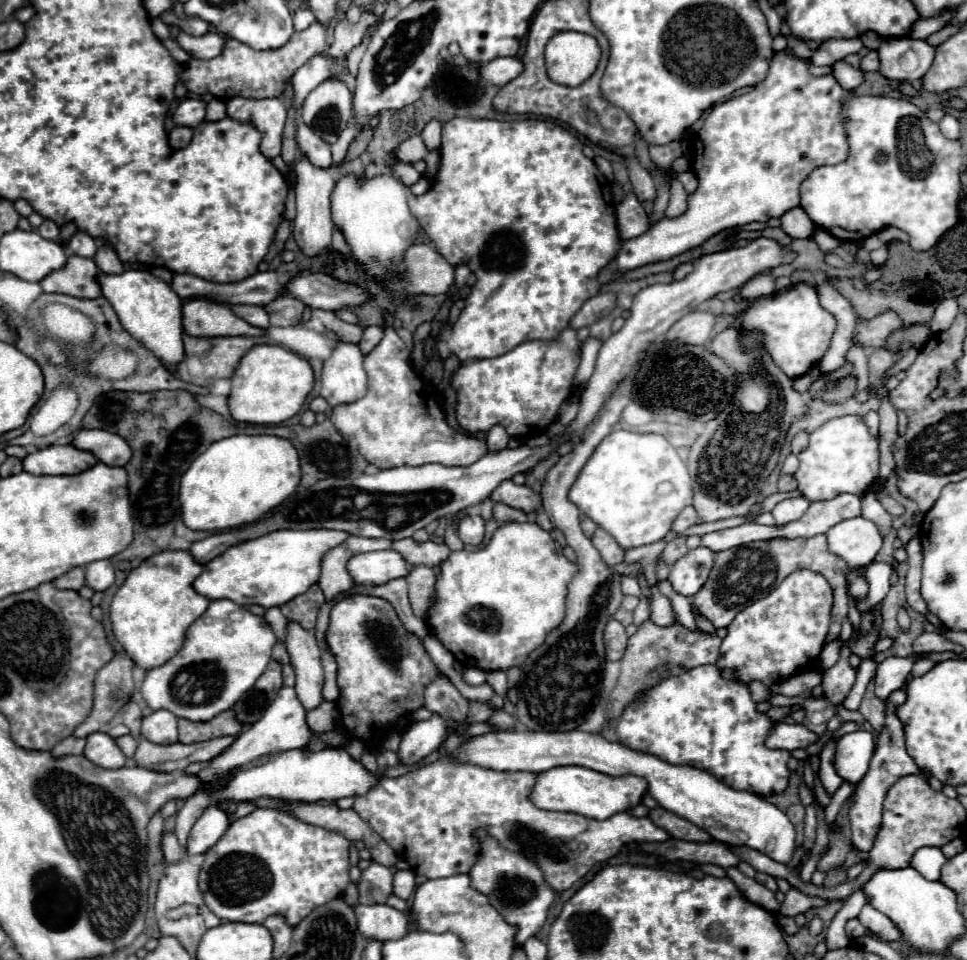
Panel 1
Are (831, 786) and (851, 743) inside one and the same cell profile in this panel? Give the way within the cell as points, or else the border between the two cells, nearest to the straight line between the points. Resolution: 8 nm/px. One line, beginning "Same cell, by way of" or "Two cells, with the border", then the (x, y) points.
Two cells, with the border (836, 741), (834, 766), (837, 770), (837, 773), (844, 779), (844, 781)

